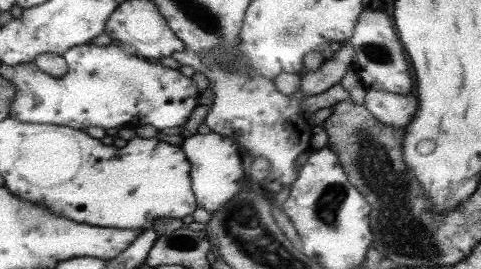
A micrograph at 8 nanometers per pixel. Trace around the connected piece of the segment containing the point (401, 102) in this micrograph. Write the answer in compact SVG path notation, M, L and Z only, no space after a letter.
M374 89L366 90L363 106L387 126L405 129L420 107L418 99L410 94L393 94Z

